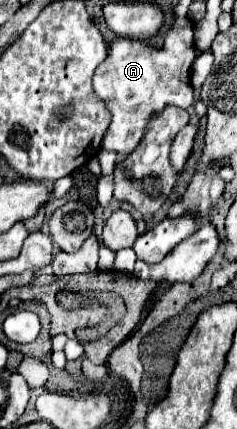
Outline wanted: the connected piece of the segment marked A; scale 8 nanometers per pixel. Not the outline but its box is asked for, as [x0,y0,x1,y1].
[93,17,197,155]

